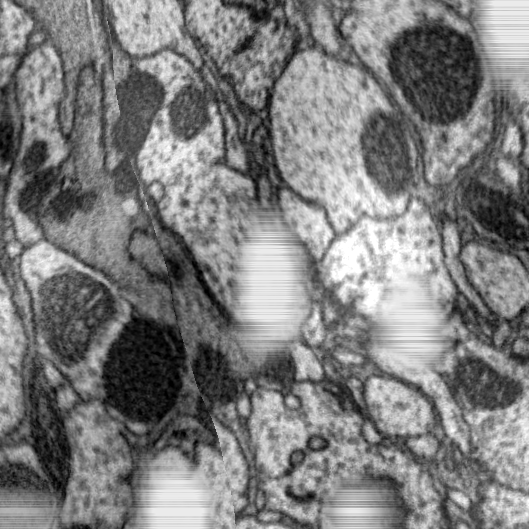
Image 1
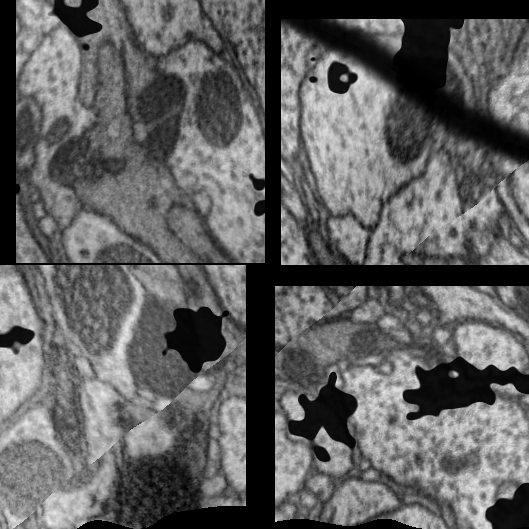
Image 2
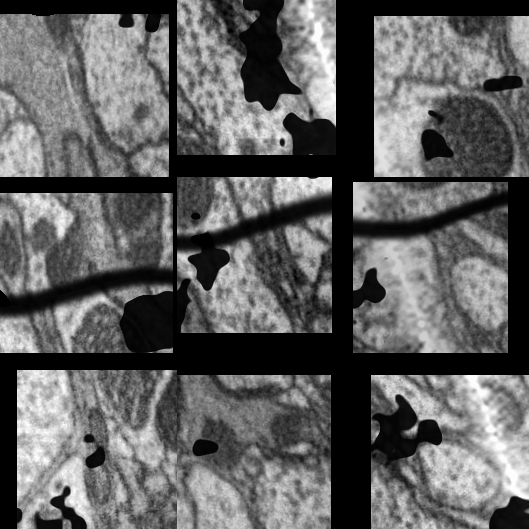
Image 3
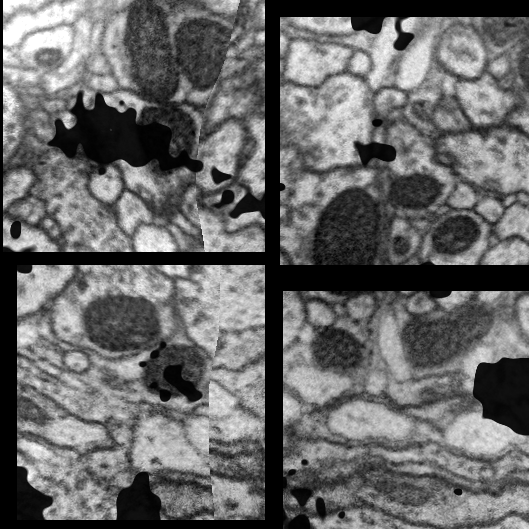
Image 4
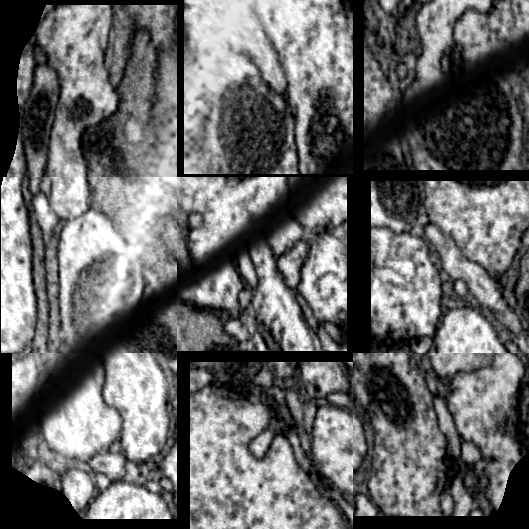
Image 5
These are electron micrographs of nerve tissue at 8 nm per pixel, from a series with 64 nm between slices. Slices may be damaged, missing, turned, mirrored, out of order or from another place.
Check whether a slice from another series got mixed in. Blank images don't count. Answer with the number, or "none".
4

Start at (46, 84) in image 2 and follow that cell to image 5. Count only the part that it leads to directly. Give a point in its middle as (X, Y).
(74, 38)

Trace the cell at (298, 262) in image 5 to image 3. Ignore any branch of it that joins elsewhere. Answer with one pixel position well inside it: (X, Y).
(326, 293)

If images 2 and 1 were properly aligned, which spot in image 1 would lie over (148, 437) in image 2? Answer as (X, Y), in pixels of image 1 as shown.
(87, 488)

